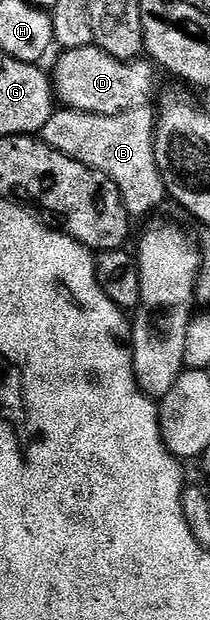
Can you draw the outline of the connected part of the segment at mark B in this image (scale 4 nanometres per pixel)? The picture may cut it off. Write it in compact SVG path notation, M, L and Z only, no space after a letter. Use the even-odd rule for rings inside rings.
M145 107L119 114L119 120L111 117L103 120L100 114L61 108L49 116L49 124L45 124L41 137L45 144L57 148L57 152L112 178L123 194L128 215L147 214L168 197L163 174L155 162L155 144L149 143Z

